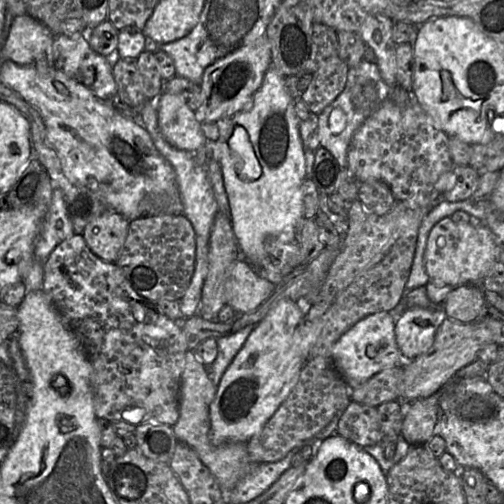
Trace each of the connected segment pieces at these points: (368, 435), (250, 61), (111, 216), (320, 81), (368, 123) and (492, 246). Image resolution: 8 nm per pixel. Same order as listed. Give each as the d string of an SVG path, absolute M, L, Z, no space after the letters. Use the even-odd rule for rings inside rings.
M351 401L337 425L337 435L360 447L378 445L383 439L376 407Z
M266 34L249 45L220 58L207 66L200 87L202 103L195 111L199 123L216 123L228 120L242 111L262 84L263 77L272 65L271 45Z
M114 210L92 219L82 233L90 250L100 259L115 263L129 229L129 220Z
M339 57L321 62L306 90L300 94L311 113L318 115L333 103L346 86L349 67Z
M389 98L384 100L377 110L375 110L354 133L349 145L347 153L347 169L361 183L367 180L379 180L386 183L397 202L403 203L409 207L428 207L435 204L437 201L444 201L443 195L440 193L444 191L443 177L447 177L453 169L453 162L449 151L449 137L435 124L433 119L422 109L418 102L414 102L407 108L400 108L395 105Z
M470 216L467 223L443 218L429 232L424 253L424 266L431 283L438 286L482 285L487 273L498 261L500 243L481 220Z

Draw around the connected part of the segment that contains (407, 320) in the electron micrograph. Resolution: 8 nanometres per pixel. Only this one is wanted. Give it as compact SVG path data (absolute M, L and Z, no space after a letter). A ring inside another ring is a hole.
M404 310L395 322L395 338L405 361L411 361L430 349L437 329L444 319L442 310Z

